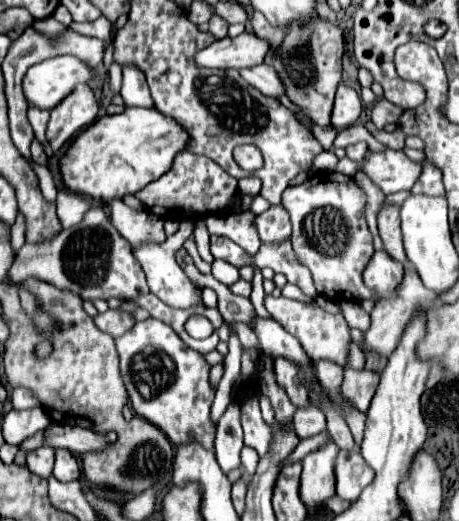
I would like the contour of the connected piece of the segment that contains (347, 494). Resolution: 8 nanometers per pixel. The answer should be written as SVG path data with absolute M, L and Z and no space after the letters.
M354 448L354 452L344 450L338 452L338 460L334 462L334 474L336 474L336 494L348 502L358 500L362 490L374 480L374 472L366 464L358 448Z

